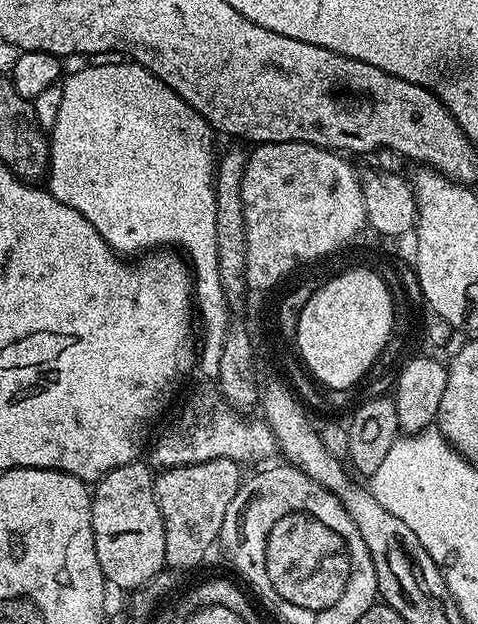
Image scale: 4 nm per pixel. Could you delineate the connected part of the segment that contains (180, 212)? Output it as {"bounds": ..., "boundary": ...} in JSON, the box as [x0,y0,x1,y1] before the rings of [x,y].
{"bounds":[47,63,231,334],"boundary":[[[89,63],[84,66],[85,69],[77,69],[70,77],[68,74],[64,78],[61,85],[63,103],[59,103],[59,119],[55,119],[55,127],[51,130],[49,139],[47,166],[49,194],[55,199],[59,199],[59,203],[79,211],[79,215],[83,215],[83,219],[87,219],[87,223],[91,223],[95,227],[98,235],[118,255],[129,255],[125,253],[141,255],[146,251],[156,250],[158,247],[176,247],[182,254],[189,253],[187,261],[191,266],[191,280],[195,286],[195,297],[200,308],[201,305],[205,308],[205,329],[209,333],[224,334],[231,321],[229,318],[231,307],[227,303],[227,299],[223,295],[223,287],[219,283],[219,255],[215,243],[215,153],[213,157],[215,131],[180,95],[171,91],[171,87],[164,85],[154,73],[136,63],[124,64],[93,66]]]}

